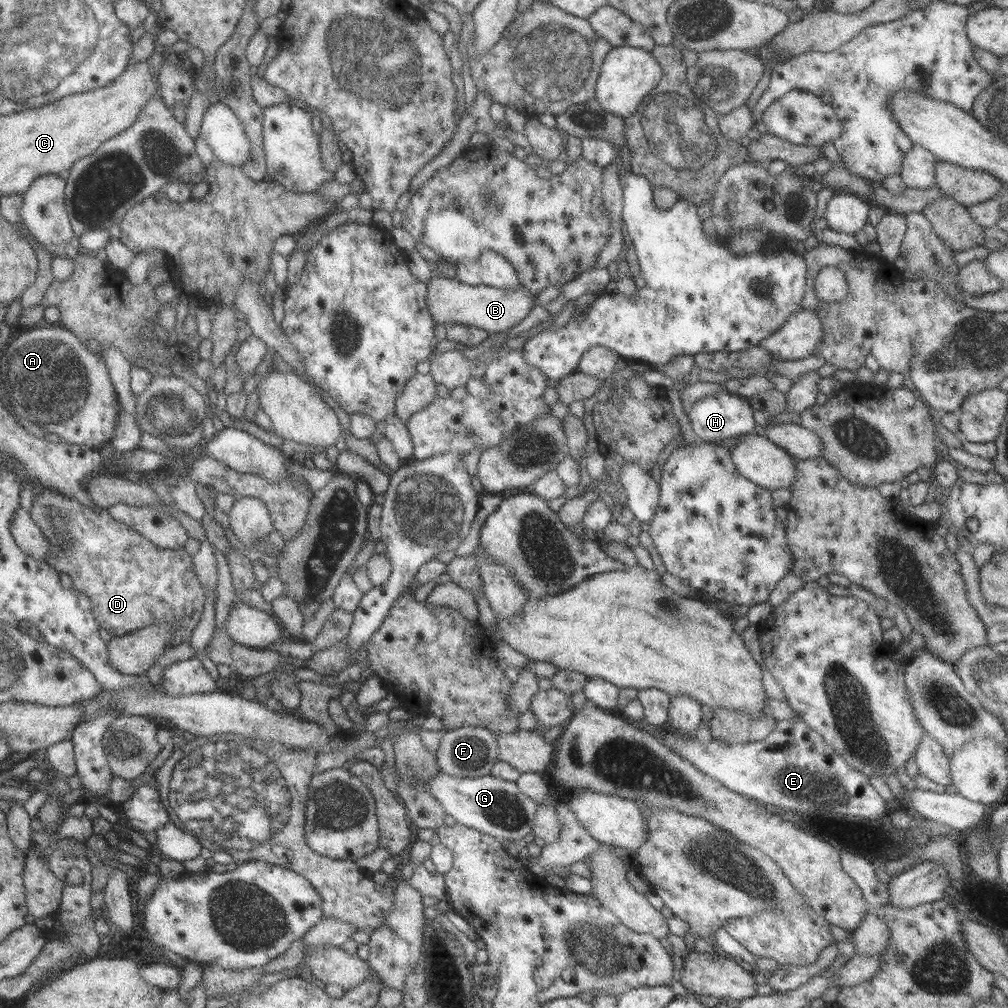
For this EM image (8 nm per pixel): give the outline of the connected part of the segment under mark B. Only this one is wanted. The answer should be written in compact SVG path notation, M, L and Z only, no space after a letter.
M436 273L425 283L425 305L435 325L457 323L474 326L488 333L500 333L521 322L533 307L532 295L522 285L513 290L501 290L485 285L471 286Z

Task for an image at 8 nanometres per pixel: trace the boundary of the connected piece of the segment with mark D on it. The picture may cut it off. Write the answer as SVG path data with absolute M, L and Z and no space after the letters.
M47 487L46 490L39 490L37 494L33 495L33 508L29 508L29 517L33 516L33 523L39 526L41 530L41 535L45 537L45 541L49 541L49 554L45 556L45 562L49 567L52 567L57 571L57 573L66 574L71 579L72 589L77 591L77 593L81 593L85 595L86 598L89 599L91 614L95 619L95 622L98 624L100 628L105 629L109 634L113 636L121 636L127 634L129 632L133 632L135 630L139 630L140 628L145 628L147 626L151 626L152 624L162 624L162 622L172 622L174 626L174 631L172 632L173 642L169 644L168 648L173 648L181 643L189 643L189 639L191 639L192 630L197 626L199 622L201 613L204 609L205 595L203 589L201 589L201 585L199 585L199 581L197 581L197 576L193 571L193 560L192 556L187 553L182 553L181 551L171 551L163 548L158 548L153 545L151 542L148 542L143 536L137 534L129 528L129 526L125 526L125 524L120 524L115 520L111 519L111 516L106 512L105 509L98 507L97 505L83 505L79 504L77 500L71 500L71 497L67 495L61 494Z

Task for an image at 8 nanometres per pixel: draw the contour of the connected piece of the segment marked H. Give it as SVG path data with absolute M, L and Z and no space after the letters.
M725 390L699 398L686 415L698 440L703 443L728 443L734 437L750 433L757 425L751 407L746 397Z

